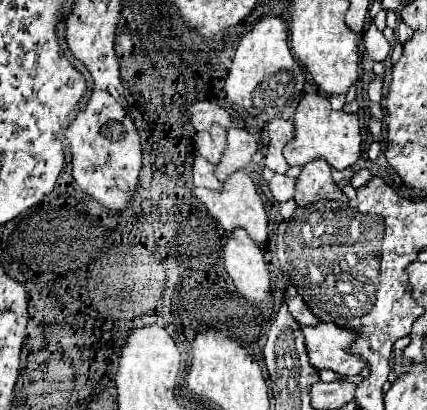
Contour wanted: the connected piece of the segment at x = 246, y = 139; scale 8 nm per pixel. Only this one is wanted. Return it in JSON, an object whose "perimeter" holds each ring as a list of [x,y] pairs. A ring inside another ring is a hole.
{"perimeter":[[[231,128],[229,150],[223,154],[223,160],[215,166],[215,176],[219,180],[225,180],[229,174],[245,168],[253,160],[255,152],[257,152],[255,138],[241,128]]]}

